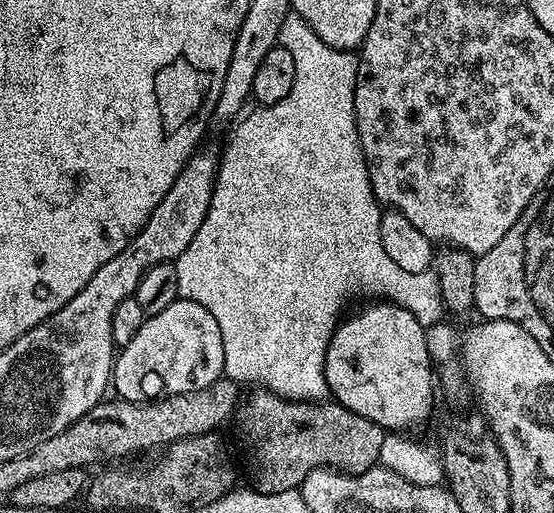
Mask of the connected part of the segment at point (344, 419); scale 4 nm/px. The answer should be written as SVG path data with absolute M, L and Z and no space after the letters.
M264 387L250 389L246 397L244 394L235 422L245 453L253 460L251 485L258 493L300 490L303 479L316 469L366 473L378 464L386 430L371 423L371 419L355 415L355 411L332 399L289 401Z

